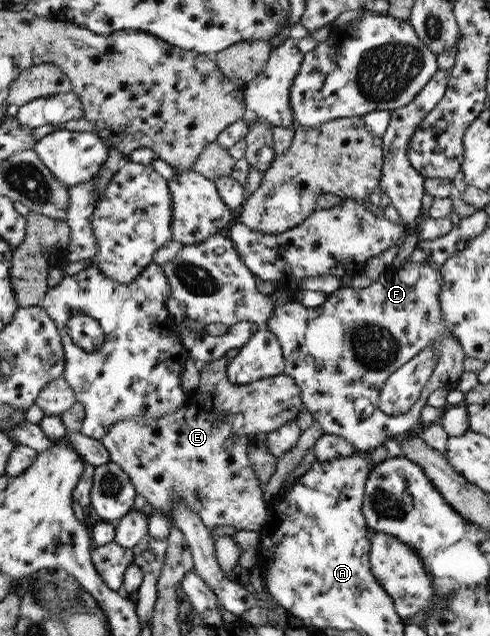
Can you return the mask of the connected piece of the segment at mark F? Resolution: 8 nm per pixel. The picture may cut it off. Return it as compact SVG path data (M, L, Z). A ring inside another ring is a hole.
M406 262L400 270L392 268L364 288L341 287L329 294L320 307L304 307L297 298L288 303L274 305L272 317L265 327L276 335L284 355L284 374L294 379L301 394L302 410L308 411L324 434L340 437L356 452L367 454L383 445L390 436L407 432L421 422L422 409L428 397L438 388L452 390L464 373L465 353L446 328L442 306L442 268L434 262ZM422 349L438 349L438 360L430 379L412 408L402 415L387 415L378 408L379 394L384 382L399 367L416 357Z

